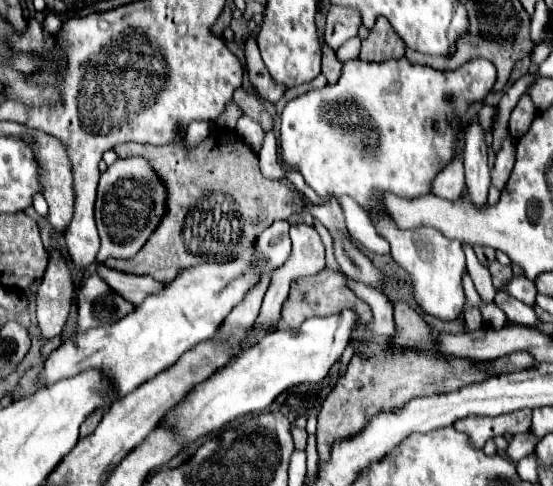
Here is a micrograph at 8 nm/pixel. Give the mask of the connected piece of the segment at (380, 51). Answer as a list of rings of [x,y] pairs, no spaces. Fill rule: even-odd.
[[[379,16],[375,28],[371,30],[369,38],[363,40],[359,58],[365,62],[381,62],[389,58],[403,58],[405,56],[405,42],[399,42],[399,34],[391,28],[389,20]],[[401,46],[401,50],[399,50]]]

